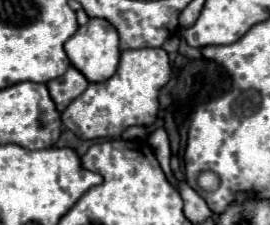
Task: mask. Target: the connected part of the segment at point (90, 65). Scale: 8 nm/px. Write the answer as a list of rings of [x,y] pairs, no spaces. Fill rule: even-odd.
[[[91,18],[65,42],[65,52],[89,82],[105,82],[119,64],[119,36],[107,20]]]

